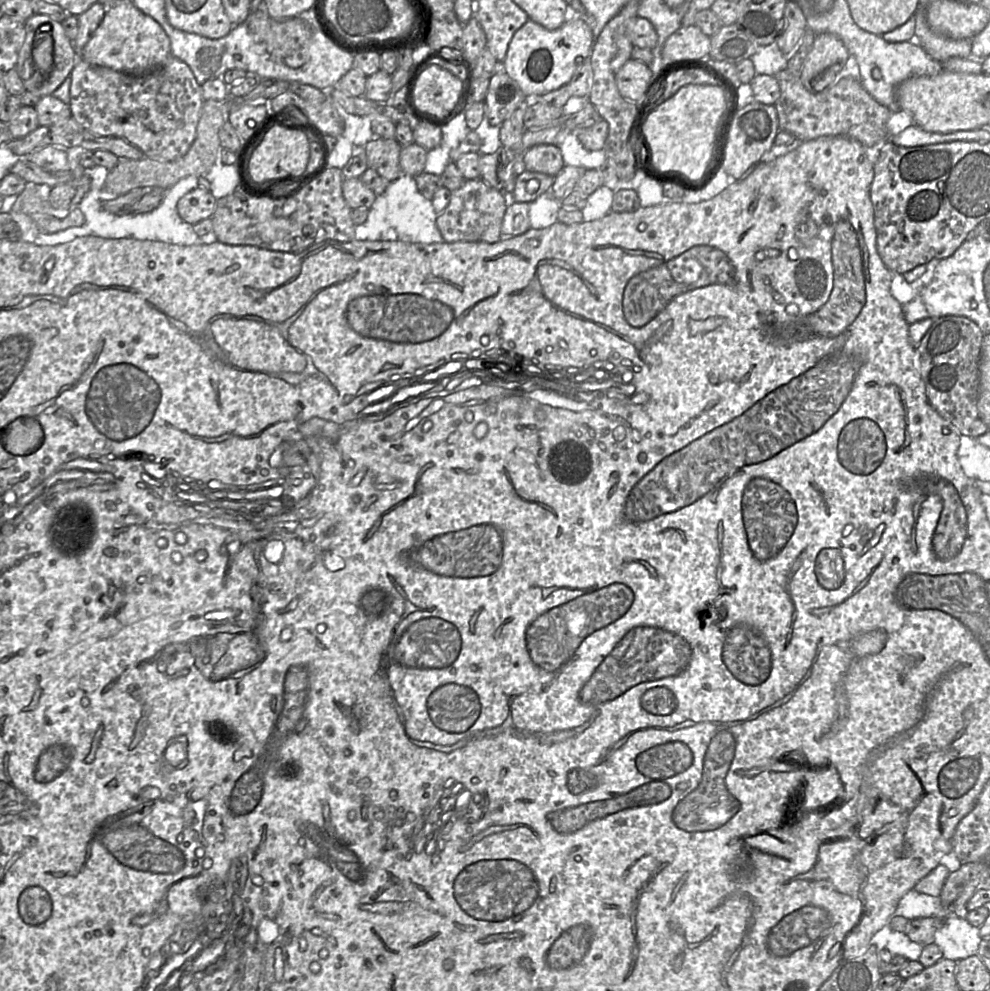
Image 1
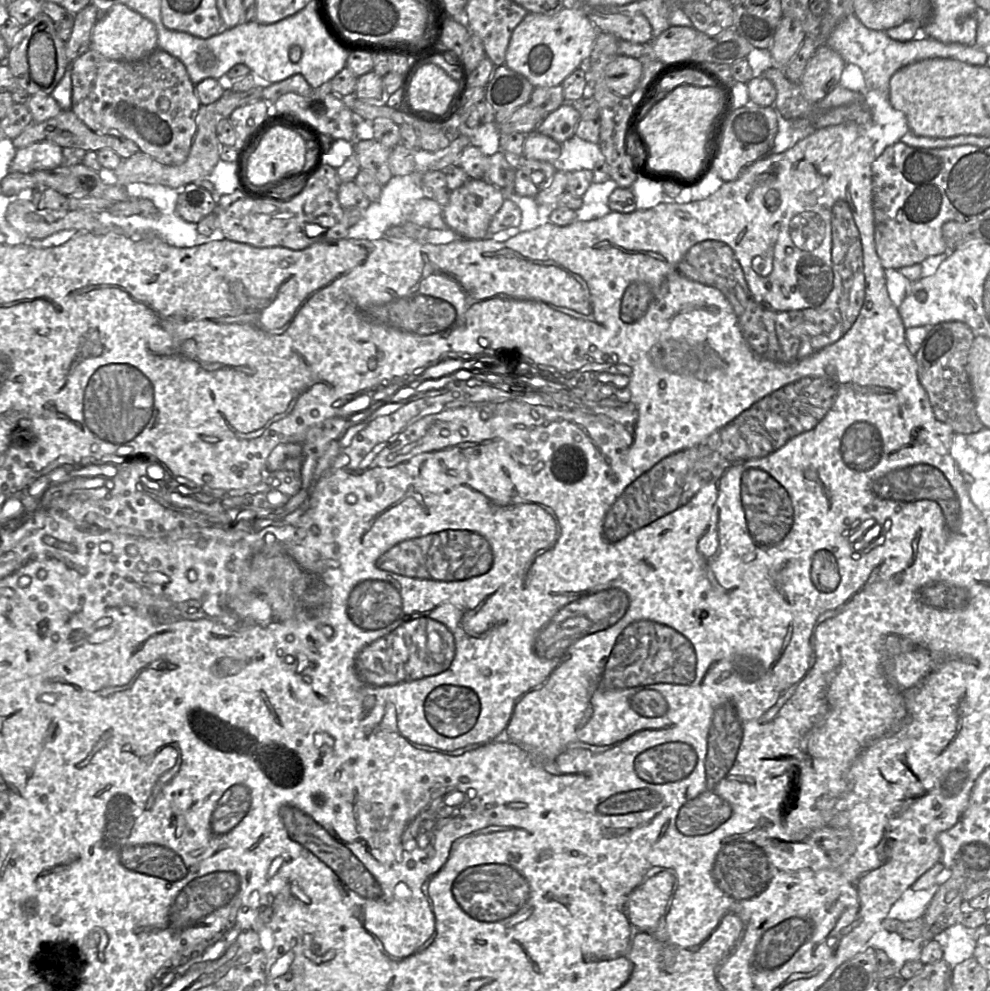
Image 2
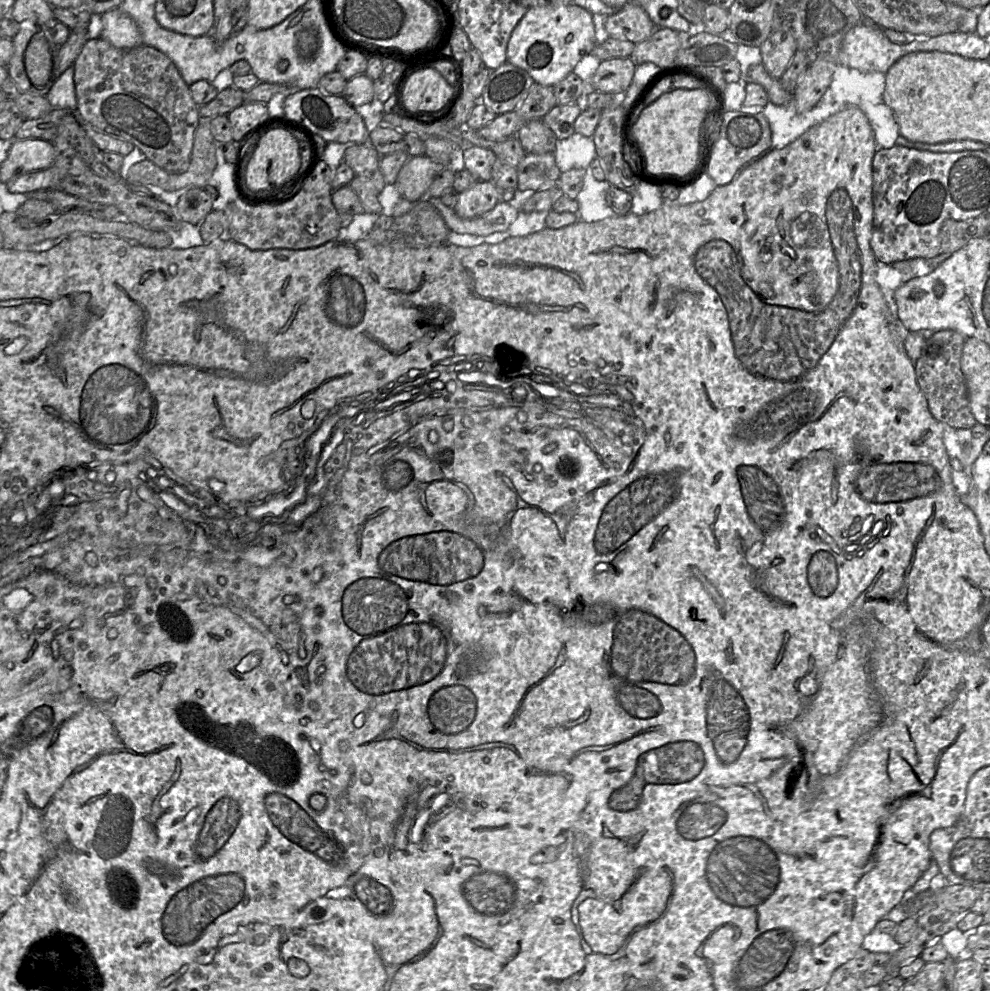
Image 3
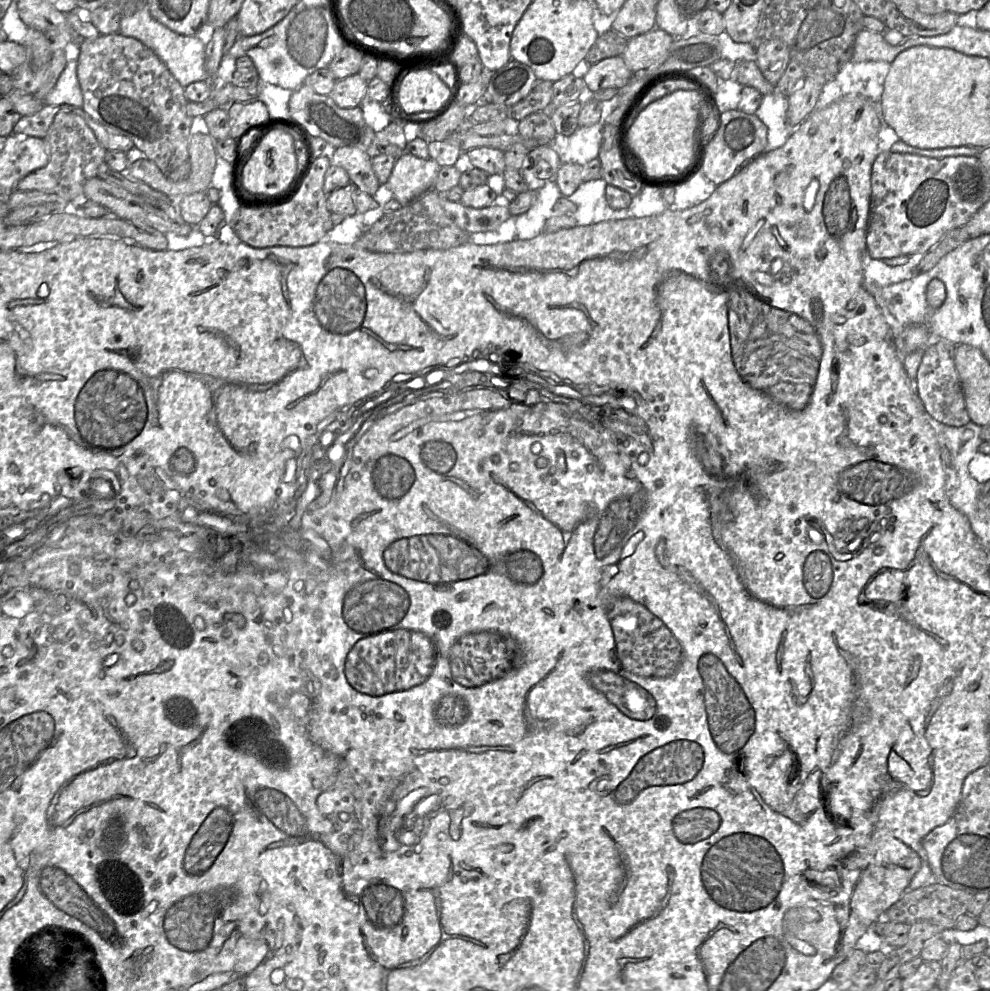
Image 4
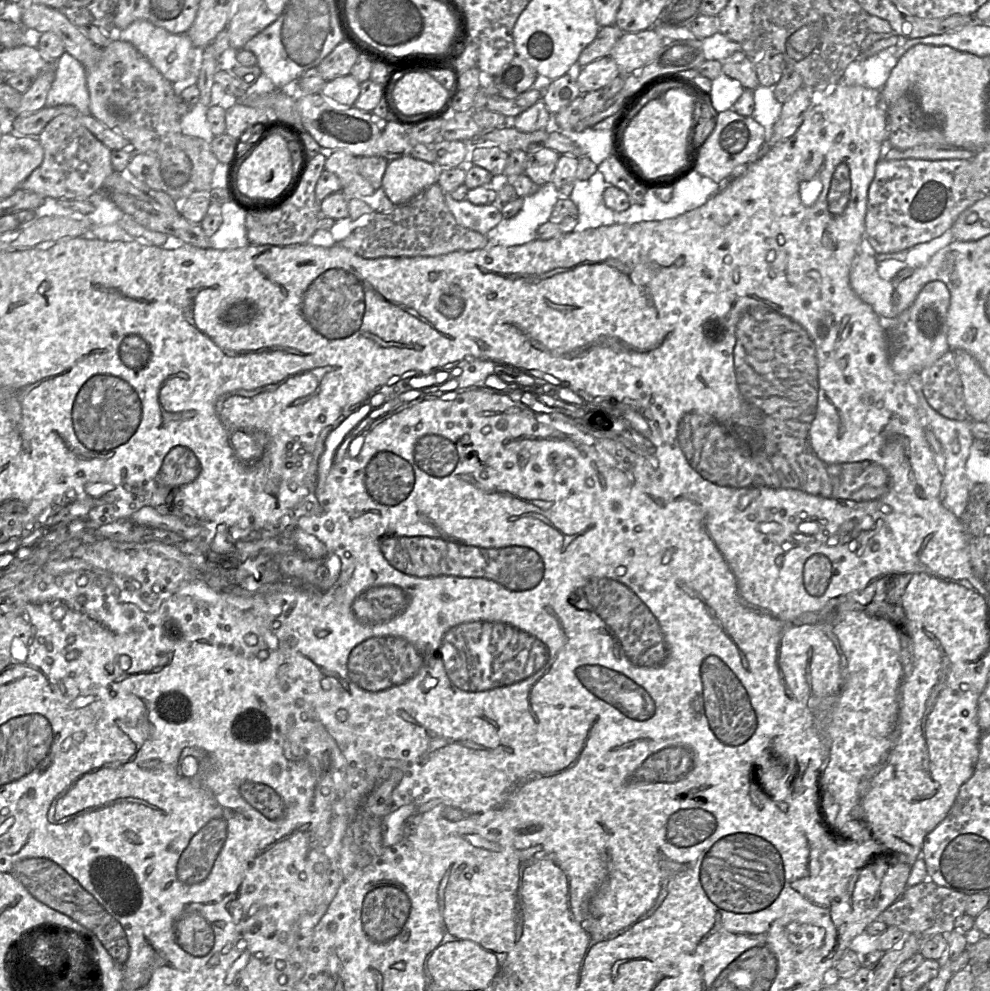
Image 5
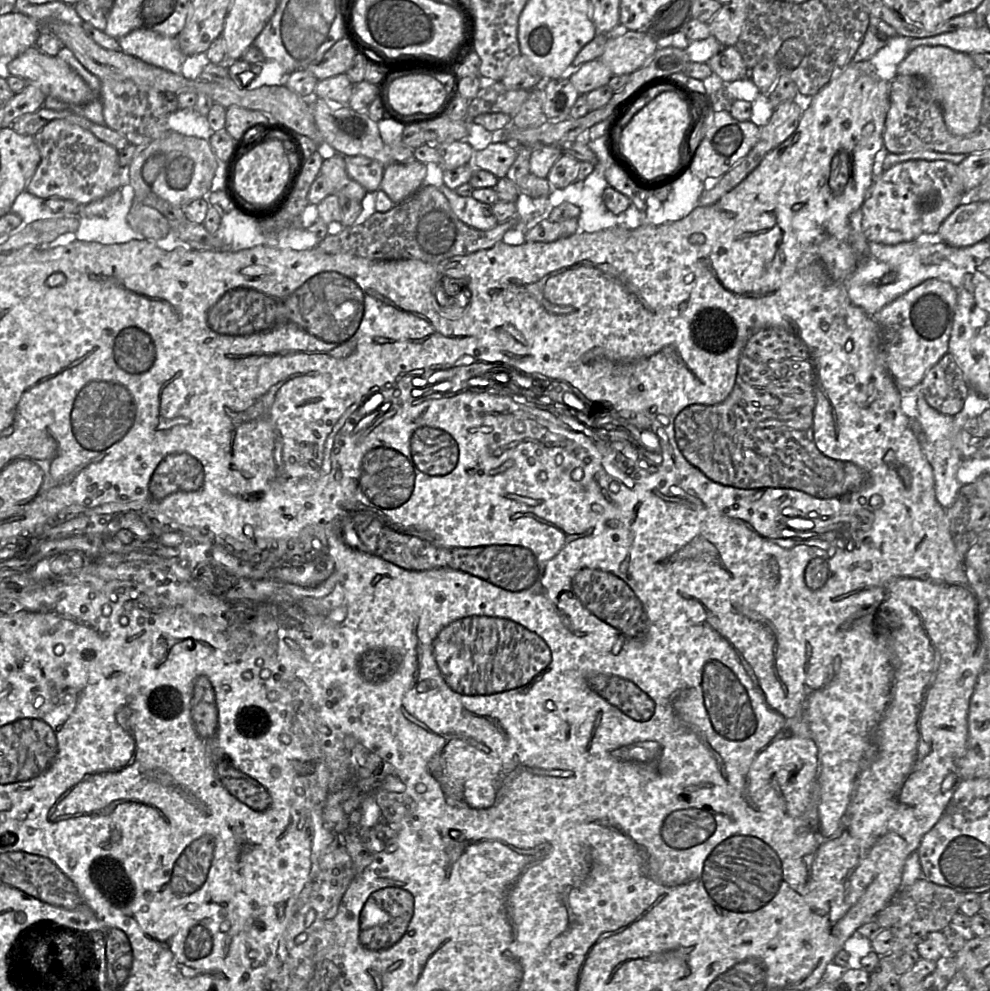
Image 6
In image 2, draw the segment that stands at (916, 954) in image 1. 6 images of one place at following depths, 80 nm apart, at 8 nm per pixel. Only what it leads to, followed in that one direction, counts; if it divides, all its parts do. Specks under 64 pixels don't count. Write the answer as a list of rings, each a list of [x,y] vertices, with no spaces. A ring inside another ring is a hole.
[[[880,929],[868,940],[867,947],[884,950],[891,961],[899,965],[899,968],[909,961],[919,961],[921,959],[922,948],[925,943],[920,939],[904,939],[897,932],[889,932]]]

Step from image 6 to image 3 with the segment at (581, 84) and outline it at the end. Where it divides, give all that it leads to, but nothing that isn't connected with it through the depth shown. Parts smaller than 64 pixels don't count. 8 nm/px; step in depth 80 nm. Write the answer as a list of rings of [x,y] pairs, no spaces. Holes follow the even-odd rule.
[[[614,57],[601,61],[590,80],[591,88],[611,94],[623,94],[632,82],[636,63],[630,57]]]

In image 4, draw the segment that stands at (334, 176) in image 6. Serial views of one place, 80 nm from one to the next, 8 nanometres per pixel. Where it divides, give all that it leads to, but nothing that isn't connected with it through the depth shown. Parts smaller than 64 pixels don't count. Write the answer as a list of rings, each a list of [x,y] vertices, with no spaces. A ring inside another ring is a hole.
[[[356,147],[337,148],[331,157],[331,165],[342,167],[349,175],[350,185],[356,186],[369,195],[374,195],[380,183],[372,169],[372,152]]]

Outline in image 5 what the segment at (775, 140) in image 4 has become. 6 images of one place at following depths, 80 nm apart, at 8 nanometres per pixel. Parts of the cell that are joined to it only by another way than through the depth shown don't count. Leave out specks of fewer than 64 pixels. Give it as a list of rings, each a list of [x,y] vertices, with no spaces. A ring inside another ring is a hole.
[[[760,85],[754,91],[754,103],[754,112],[751,116],[764,127],[765,142],[768,143],[783,104],[775,98],[773,88]]]

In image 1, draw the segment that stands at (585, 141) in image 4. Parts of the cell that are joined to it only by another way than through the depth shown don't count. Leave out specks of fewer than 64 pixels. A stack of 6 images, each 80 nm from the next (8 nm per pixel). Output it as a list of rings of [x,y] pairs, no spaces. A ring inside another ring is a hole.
[[[568,134],[558,145],[565,166],[575,166],[581,169],[598,169],[607,160],[603,149],[586,150],[575,134]]]

